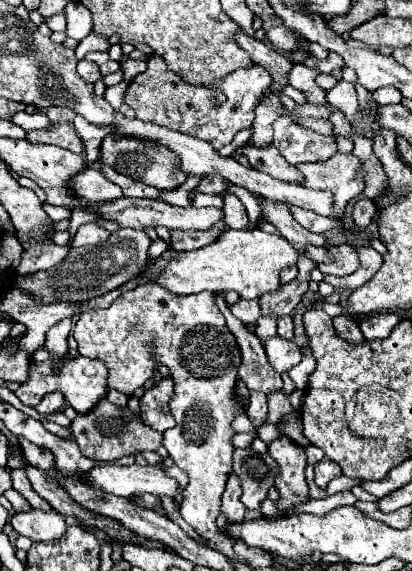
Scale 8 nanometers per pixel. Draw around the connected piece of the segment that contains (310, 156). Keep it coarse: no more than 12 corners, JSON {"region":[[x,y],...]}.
{"region":[[290,117],[274,123],[274,145],[292,165],[326,161],[336,139]]}

